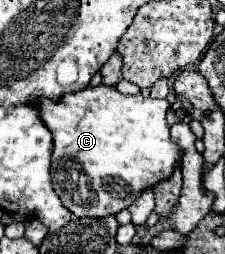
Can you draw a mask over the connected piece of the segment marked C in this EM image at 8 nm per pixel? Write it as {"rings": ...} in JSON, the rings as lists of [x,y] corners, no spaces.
{"rings":[[[87,87],[79,93],[65,95],[57,103],[51,99],[39,101],[39,113],[53,133],[53,155],[51,155],[51,177],[53,189],[63,205],[75,217],[97,217],[117,215],[131,207],[135,199],[147,189],[153,189],[161,181],[167,181],[177,167],[181,167],[183,149],[171,141],[165,113],[169,109],[167,99],[149,99],[143,95],[121,95],[115,87]]]}

